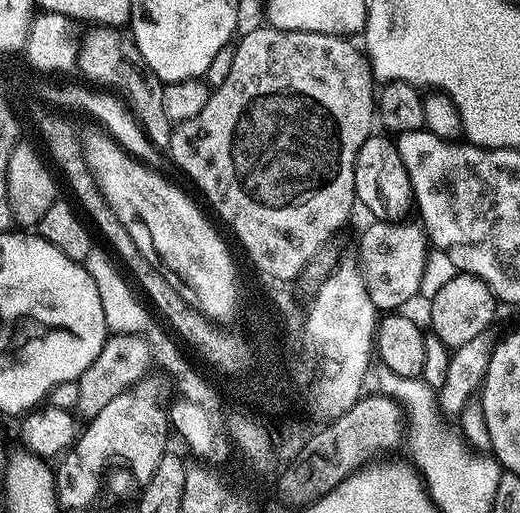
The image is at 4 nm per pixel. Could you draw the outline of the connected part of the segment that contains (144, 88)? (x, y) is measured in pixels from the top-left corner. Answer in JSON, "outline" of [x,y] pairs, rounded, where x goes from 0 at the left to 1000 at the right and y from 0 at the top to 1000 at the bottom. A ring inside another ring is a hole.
{"outline":[[[181,53],[175,58],[165,74],[156,74],[150,90],[146,135],[158,140],[156,156],[231,189],[298,288],[325,292],[335,255],[313,211],[315,162],[296,144],[292,131],[277,123],[277,107],[269,107],[269,92],[262,92],[248,62],[219,53]]]}

